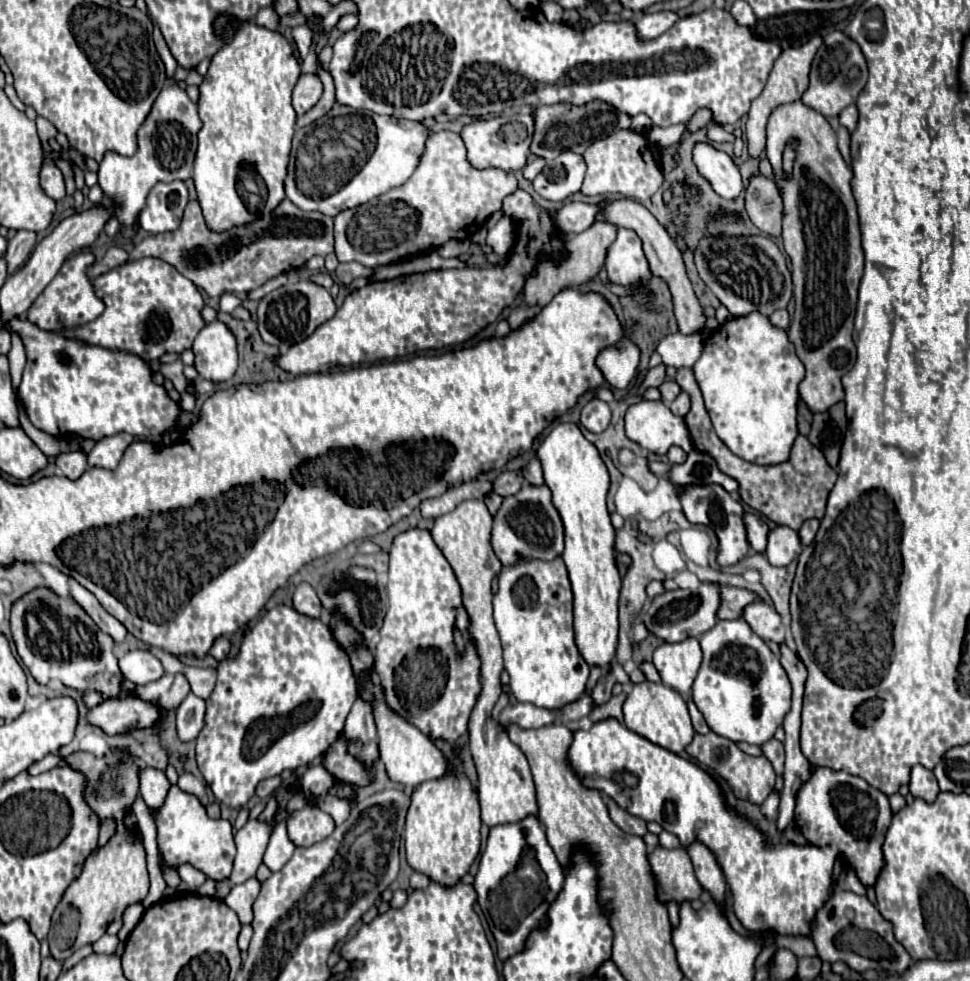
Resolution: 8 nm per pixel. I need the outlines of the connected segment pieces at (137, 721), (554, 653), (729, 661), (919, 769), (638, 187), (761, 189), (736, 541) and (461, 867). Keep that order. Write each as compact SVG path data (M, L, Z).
M120 697L106 699L102 705L96 705L88 713L88 721L98 725L108 735L126 733L132 729L154 727L162 719L160 705L144 701L140 697Z
M560 557L550 563L540 559L504 565L498 575L498 591L494 593L494 621L504 647L504 667L510 675L510 689L522 703L556 709L578 699L588 681L590 667L578 651L572 627L572 589L564 561Z
M718 621L700 637L704 659L692 685L692 699L710 729L730 741L762 745L790 711L790 681L770 647L746 621Z
M914 765L910 773L910 793L924 801L934 801L936 795L940 793L934 773L922 765Z
M630 129L618 131L598 143L592 143L584 153L588 171L582 185L584 195L608 195L608 193L620 193L628 199L646 201L650 199L662 185L664 177L660 167L654 161L654 149L648 143L648 139L640 133L634 133Z
M760 173L750 177L744 191L744 205L750 221L766 235L780 237L782 233L782 199L776 183Z
M686 485L678 489L678 499L682 505L682 511L690 523L696 525L708 525L714 529L720 541L720 553L718 553L718 563L720 565L734 565L742 557L746 557L748 551L748 541L746 541L746 527L744 527L744 509L738 501L732 499L732 495L720 487L720 485Z
M460 747L446 755L450 773L420 783L412 789L410 807L406 813L404 843L406 859L412 869L428 875L440 885L456 885L458 879L468 873L472 861L480 851L480 805L472 783L462 769Z

